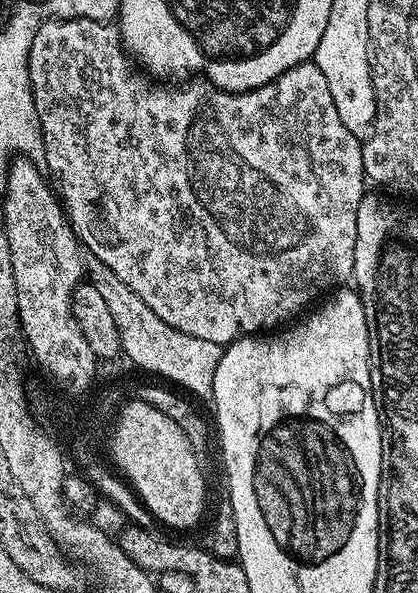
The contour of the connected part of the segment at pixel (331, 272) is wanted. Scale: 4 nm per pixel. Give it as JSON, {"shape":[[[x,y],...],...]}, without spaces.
{"shape":[[[48,17],[40,24],[40,27],[44,31],[44,99],[42,99],[42,115],[38,115],[38,121],[40,122],[40,132],[44,138],[43,162],[48,163],[47,174],[51,176],[54,183],[54,178],[56,178],[57,184],[55,183],[55,186],[58,188],[58,195],[62,200],[68,221],[72,225],[72,230],[76,232],[77,239],[86,248],[87,254],[93,259],[102,261],[102,265],[114,269],[114,273],[118,273],[118,277],[122,277],[122,281],[126,281],[126,285],[130,285],[130,289],[134,289],[134,293],[138,293],[138,297],[142,297],[142,301],[146,301],[146,305],[150,305],[150,309],[154,309],[154,313],[158,313],[158,317],[162,317],[162,321],[166,321],[166,325],[170,325],[190,337],[202,337],[202,341],[214,341],[221,345],[227,345],[242,335],[264,333],[269,329],[279,328],[281,325],[295,320],[305,308],[315,304],[325,293],[339,288],[343,284],[340,283],[343,279],[346,281],[352,279],[354,245],[358,241],[358,205],[366,194],[366,187],[364,187],[366,176],[362,165],[364,149],[361,140],[356,139],[354,133],[350,133],[350,129],[346,129],[346,125],[342,123],[342,117],[338,117],[338,109],[334,109],[334,97],[330,97],[330,85],[326,85],[326,77],[322,77],[322,69],[318,69],[315,62],[309,61],[300,63],[297,67],[291,67],[289,71],[282,73],[274,81],[253,91],[223,91],[221,87],[216,87],[210,80],[203,77],[189,78],[184,81],[189,81],[189,83],[184,83],[181,87],[156,87],[157,80],[145,74],[134,62],[133,56],[128,54],[124,40],[120,37],[119,26],[115,22],[103,23],[89,19],[53,19]]]}

